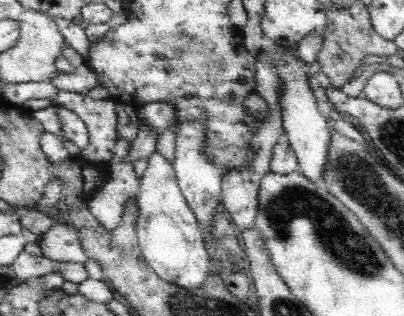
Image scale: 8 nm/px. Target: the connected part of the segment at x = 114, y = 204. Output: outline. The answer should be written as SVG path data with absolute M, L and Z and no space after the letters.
M123 135L117 136L113 155L107 162L111 182L90 200L91 212L111 230L120 222L123 204L131 198L137 198L139 191L139 177L133 160L129 158L131 143Z

